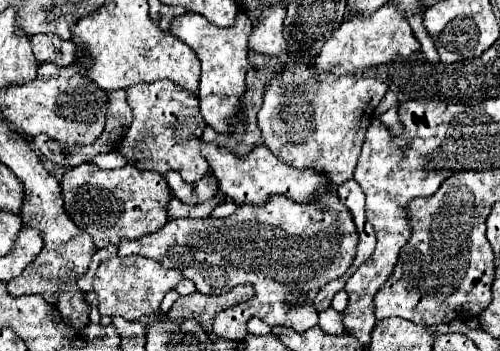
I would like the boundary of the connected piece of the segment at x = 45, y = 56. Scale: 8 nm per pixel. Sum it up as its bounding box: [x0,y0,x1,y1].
[30,34,76,66]

